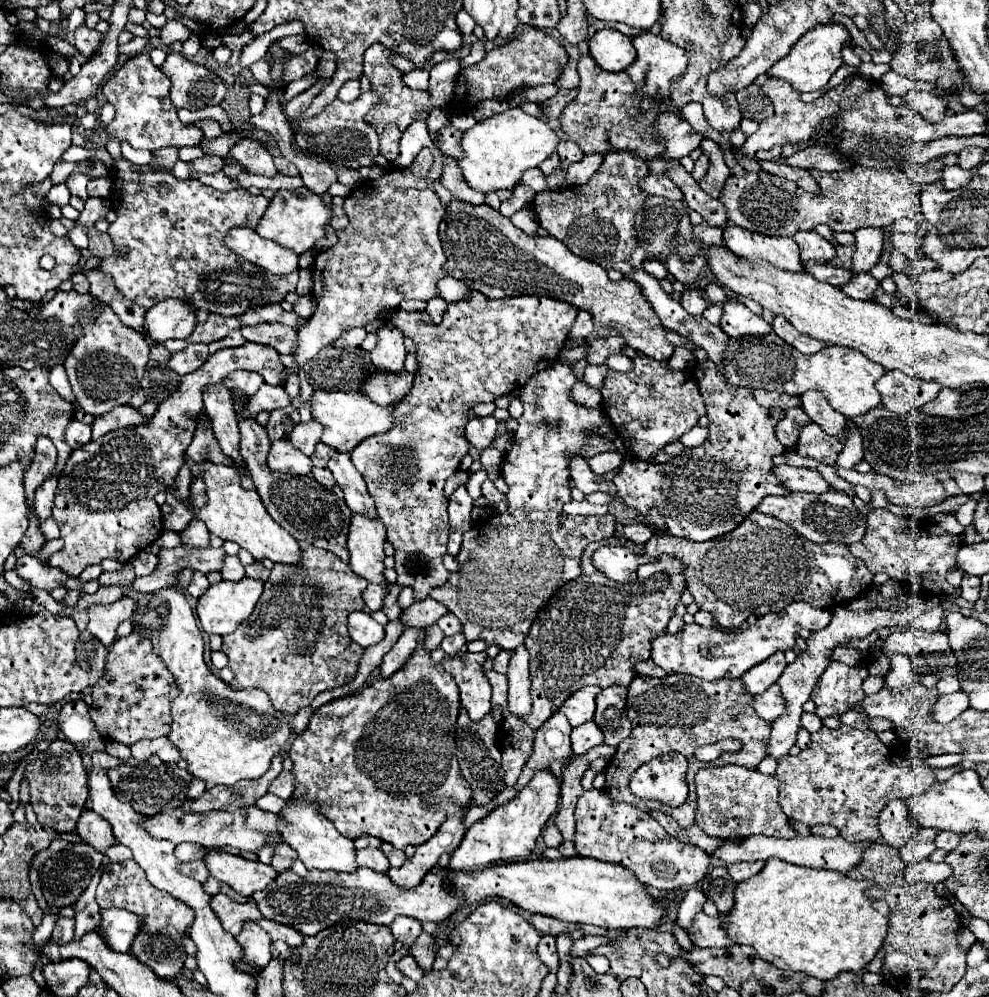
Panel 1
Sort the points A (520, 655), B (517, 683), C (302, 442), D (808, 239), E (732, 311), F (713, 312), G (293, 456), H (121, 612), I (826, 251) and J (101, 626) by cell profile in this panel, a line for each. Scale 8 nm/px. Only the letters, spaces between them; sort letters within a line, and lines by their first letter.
A B
C
D I
E
F
G
H J

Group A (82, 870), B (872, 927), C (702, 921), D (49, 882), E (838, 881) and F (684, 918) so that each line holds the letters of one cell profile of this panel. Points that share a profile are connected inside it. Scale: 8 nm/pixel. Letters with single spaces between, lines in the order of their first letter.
A D
B E
C
F

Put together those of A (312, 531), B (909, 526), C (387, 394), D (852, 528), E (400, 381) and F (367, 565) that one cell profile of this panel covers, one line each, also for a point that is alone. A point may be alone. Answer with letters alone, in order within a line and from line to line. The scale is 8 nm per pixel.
A
B
C E
D
F

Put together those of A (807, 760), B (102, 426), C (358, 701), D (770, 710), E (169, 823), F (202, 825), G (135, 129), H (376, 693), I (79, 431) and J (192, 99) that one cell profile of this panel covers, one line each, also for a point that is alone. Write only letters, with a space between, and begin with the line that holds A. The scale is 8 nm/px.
A
B
C H
D
E F
G
I
J

